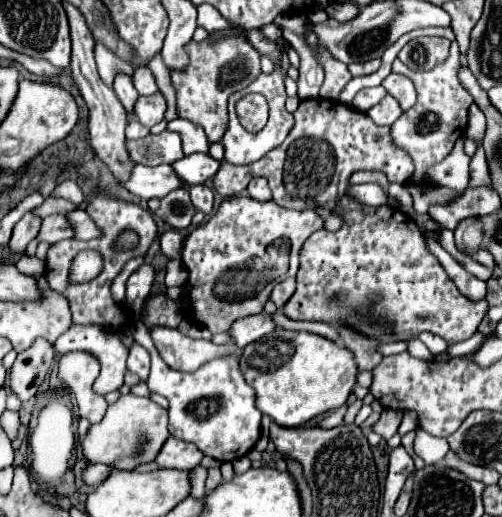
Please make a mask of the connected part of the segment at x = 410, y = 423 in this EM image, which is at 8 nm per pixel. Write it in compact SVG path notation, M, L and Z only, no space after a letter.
M405 411L405 417L403 417L403 425L399 427L399 435L405 435L407 431L413 431L417 429L417 413L415 411Z

